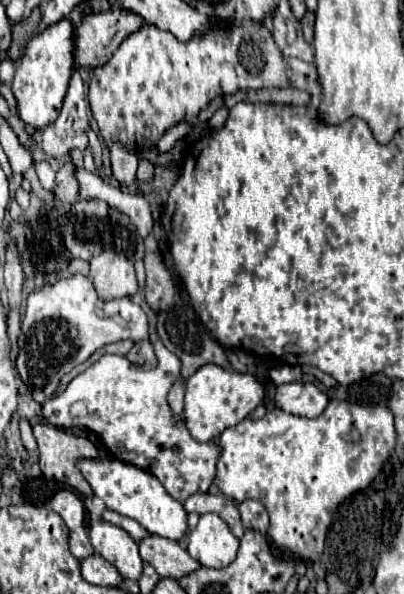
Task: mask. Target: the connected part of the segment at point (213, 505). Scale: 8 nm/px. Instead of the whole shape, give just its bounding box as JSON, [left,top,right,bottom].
[185,494,245,538]

